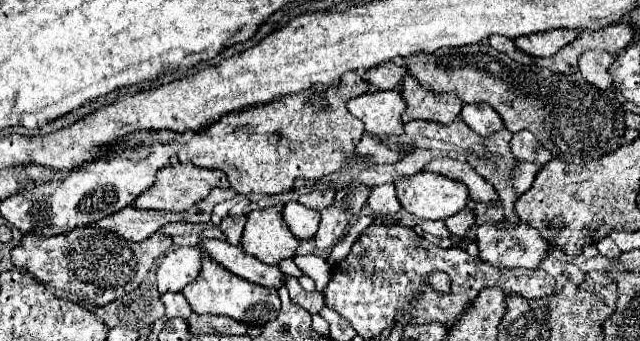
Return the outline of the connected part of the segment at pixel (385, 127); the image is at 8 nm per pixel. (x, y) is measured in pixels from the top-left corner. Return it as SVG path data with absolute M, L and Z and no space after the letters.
M397 90L389 92L367 92L349 100L347 110L365 124L365 132L377 138L389 138L403 134L401 114L405 102Z

